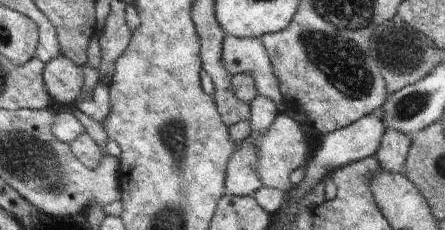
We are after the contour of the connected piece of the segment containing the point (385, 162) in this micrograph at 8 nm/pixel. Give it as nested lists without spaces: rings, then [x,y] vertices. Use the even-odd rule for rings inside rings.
[[[388,128],[374,156],[379,161],[380,167],[386,171],[403,173],[410,146],[411,139],[408,134]]]

